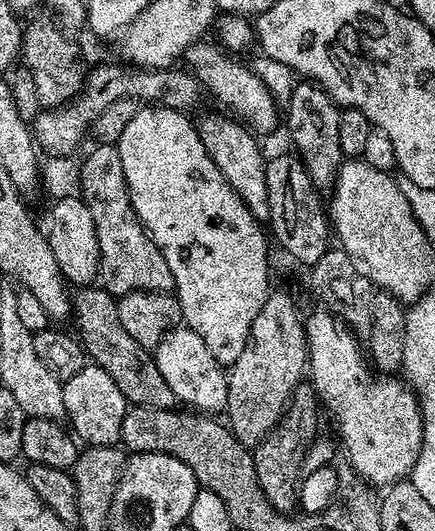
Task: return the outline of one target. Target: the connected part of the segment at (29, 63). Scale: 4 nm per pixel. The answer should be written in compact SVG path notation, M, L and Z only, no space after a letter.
M33 16L32 22L23 26L24 47L22 50L23 68L30 71L34 87L38 87L41 106L59 107L69 104L83 90L86 66L80 58L80 49L71 41L59 21L48 17Z

